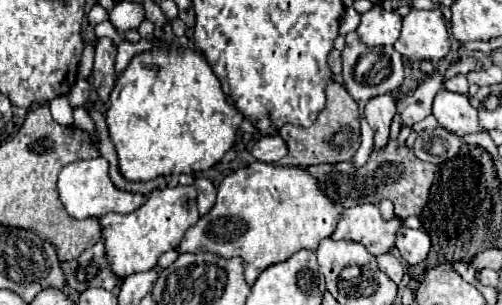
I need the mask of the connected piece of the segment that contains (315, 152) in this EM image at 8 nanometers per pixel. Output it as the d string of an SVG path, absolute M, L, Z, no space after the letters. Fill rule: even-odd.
M329 82L325 88L327 104L323 112L319 112L317 120L309 128L285 124L279 130L279 136L285 140L289 154L285 156L285 166L311 166L311 164L323 164L323 162L345 162L351 160L361 144L361 130L359 130L359 108L357 102L349 96L349 92L337 84Z

